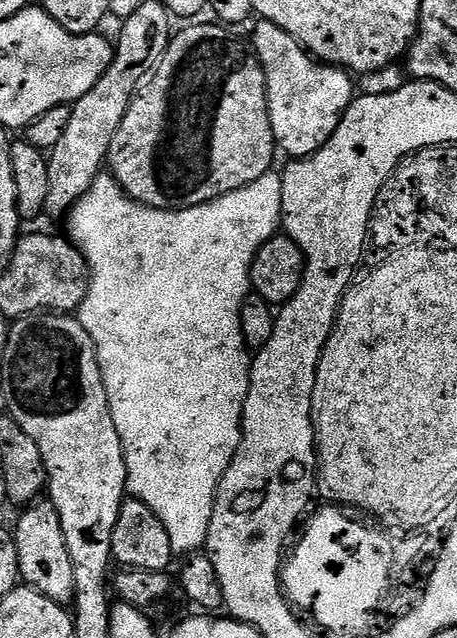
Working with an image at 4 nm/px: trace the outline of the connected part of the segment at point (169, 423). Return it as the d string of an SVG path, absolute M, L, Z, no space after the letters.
M270 171L265 173L259 179L255 179L255 183L251 183L247 187L239 187L239 191L231 191L227 195L223 195L214 201L208 201L202 205L196 205L190 209L152 209L146 205L141 205L137 201L131 200L123 191L121 186L111 175L102 175L95 179L95 183L91 183L91 187L87 191L87 195L83 195L83 199L79 199L79 203L75 208L69 210L67 214L67 222L69 221L68 236L77 249L85 256L85 261L89 264L89 293L83 299L79 310L79 320L81 326L87 331L87 335L91 335L91 339L95 343L95 351L99 359L99 367L103 375L103 387L107 391L107 403L111 407L111 419L115 419L115 431L119 431L119 439L121 446L125 452L125 466L127 467L127 479L125 480L125 488L130 498L147 503L147 507L151 507L151 511L155 511L155 515L159 515L159 520L163 523L163 527L167 527L167 535L171 538L171 547L174 554L192 555L198 551L205 549L205 540L209 534L209 524L211 523L211 515L213 514L213 504L217 498L217 488L223 479L223 475L227 471L227 467L231 467L231 459L237 454L237 449L241 446L241 423L245 420L245 400L249 394L249 371L251 368L251 350L243 339L243 331L241 330L241 312L243 311L243 303L245 298L251 292L249 284L249 276L251 275L251 267L255 255L259 251L259 247L263 247L263 243L267 243L272 237L278 236L281 229L281 204L283 203L283 183L281 182L281 173Z

